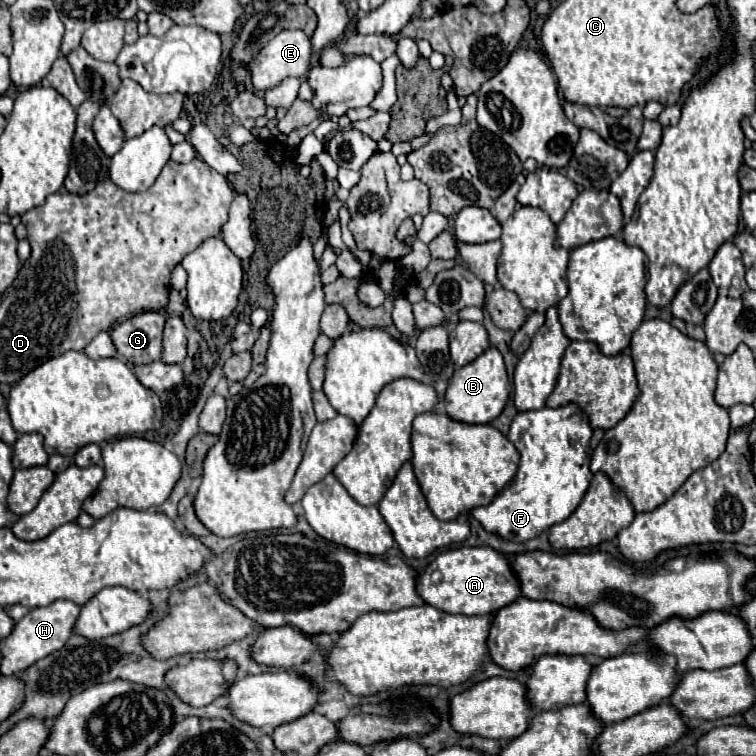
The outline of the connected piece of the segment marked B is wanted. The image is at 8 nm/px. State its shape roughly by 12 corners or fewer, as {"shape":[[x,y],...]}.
{"shape":[[489,348],[455,370],[445,412],[489,424],[509,400],[503,356]]}

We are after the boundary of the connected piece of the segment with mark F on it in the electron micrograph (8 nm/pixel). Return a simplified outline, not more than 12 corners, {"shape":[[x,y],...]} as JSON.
{"shape":[[577,404],[517,412],[515,480],[471,510],[531,540],[579,506],[593,478]]}

